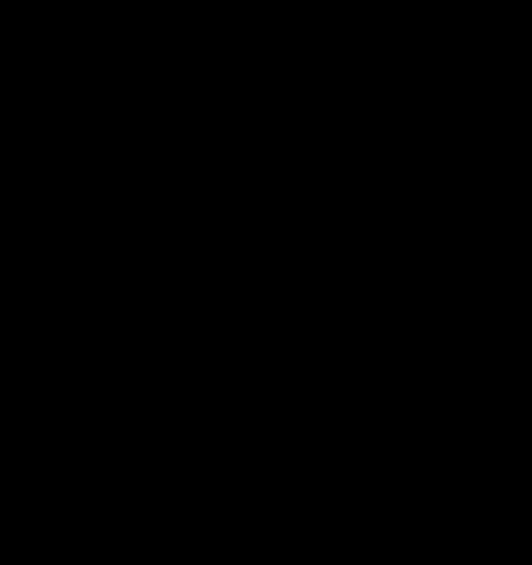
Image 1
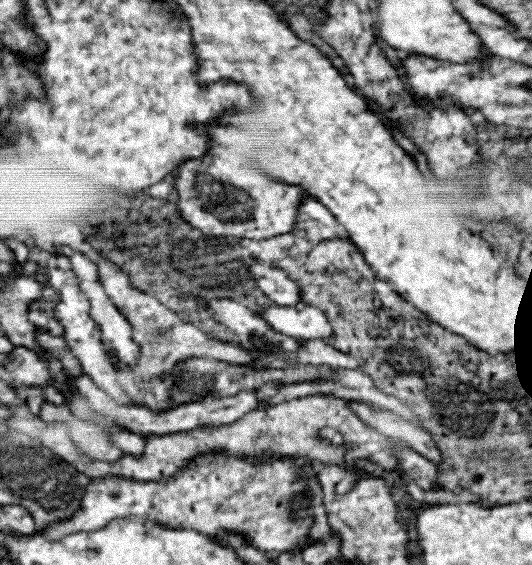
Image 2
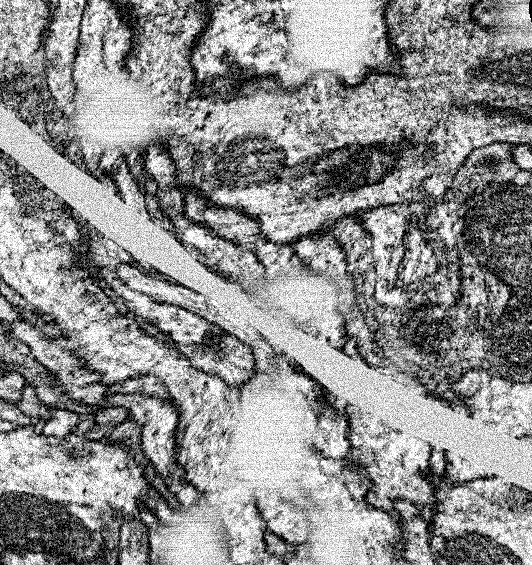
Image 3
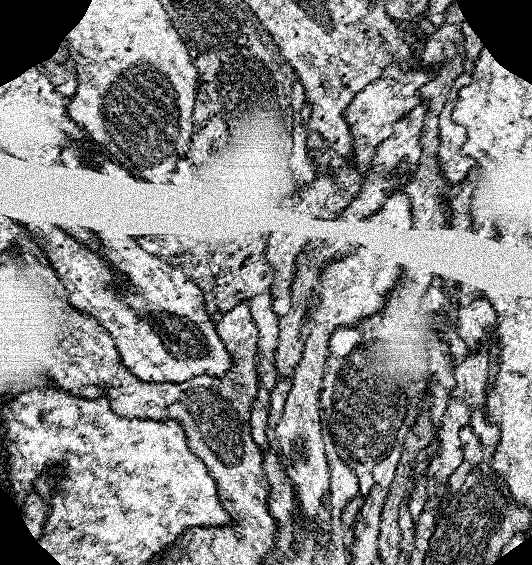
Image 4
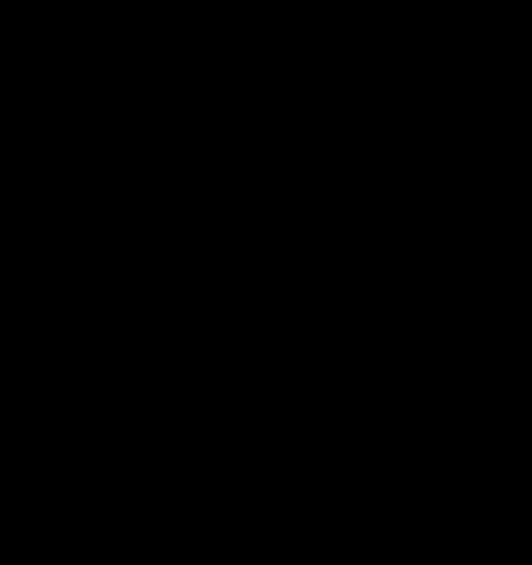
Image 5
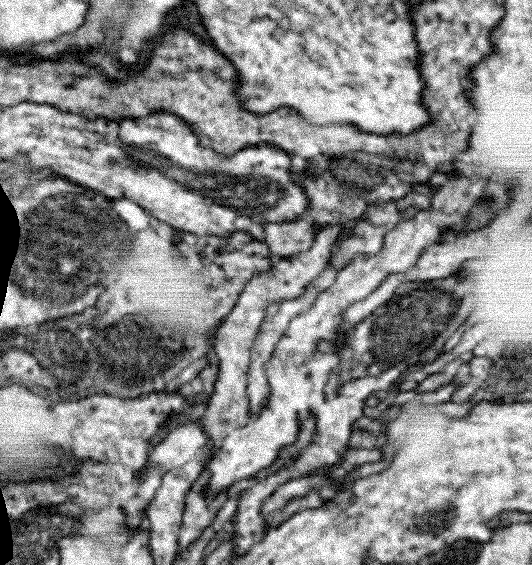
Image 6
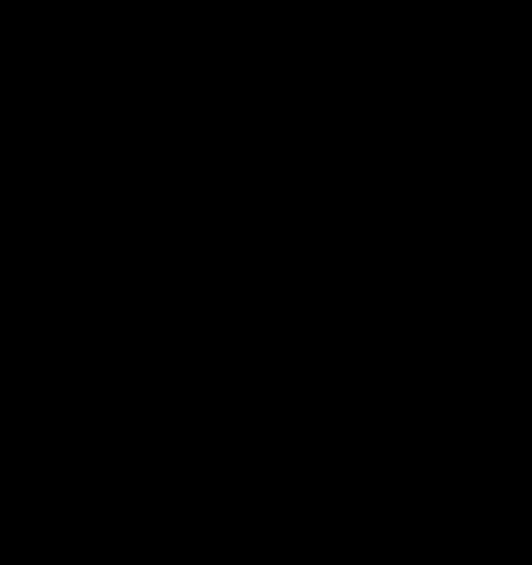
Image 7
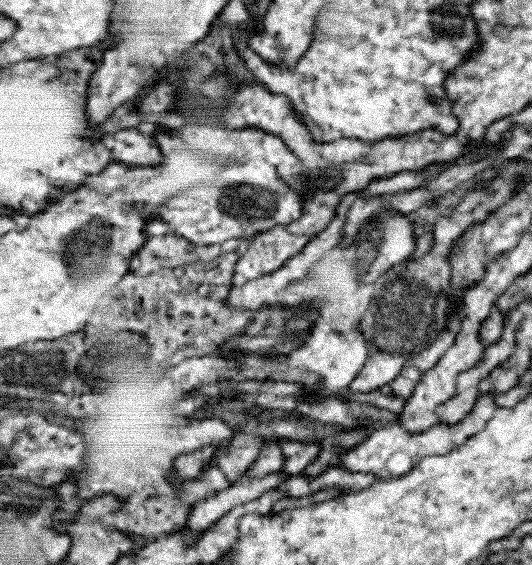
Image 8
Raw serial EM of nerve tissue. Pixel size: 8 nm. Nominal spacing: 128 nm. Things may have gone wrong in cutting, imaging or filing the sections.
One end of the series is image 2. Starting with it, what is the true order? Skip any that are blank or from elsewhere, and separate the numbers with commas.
2, 8, 4, 6, 3

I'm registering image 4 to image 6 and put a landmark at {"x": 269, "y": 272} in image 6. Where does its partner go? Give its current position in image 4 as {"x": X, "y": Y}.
{"x": 248, "y": 292}

